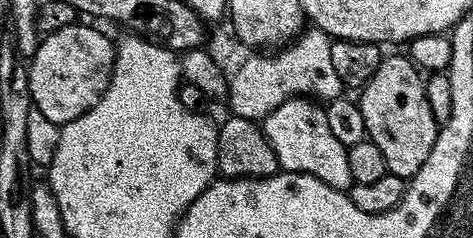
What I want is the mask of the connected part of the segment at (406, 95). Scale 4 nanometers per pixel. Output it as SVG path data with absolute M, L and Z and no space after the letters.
M400 56L381 59L378 70L358 96L367 139L378 146L387 171L394 176L416 176L436 144L438 125L424 93L425 81L422 76L420 80L419 74L411 59L403 60Z

